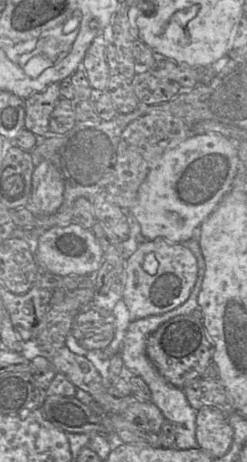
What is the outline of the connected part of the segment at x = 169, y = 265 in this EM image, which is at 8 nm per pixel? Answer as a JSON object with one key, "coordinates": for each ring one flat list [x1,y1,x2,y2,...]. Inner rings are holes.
{"coordinates":[[164,238,146,240,125,260,125,285,122,300,127,306,131,321,171,311,183,304,190,296,197,280,197,259,183,244,169,243],[148,254,153,254,158,262,155,274,143,269]]}

